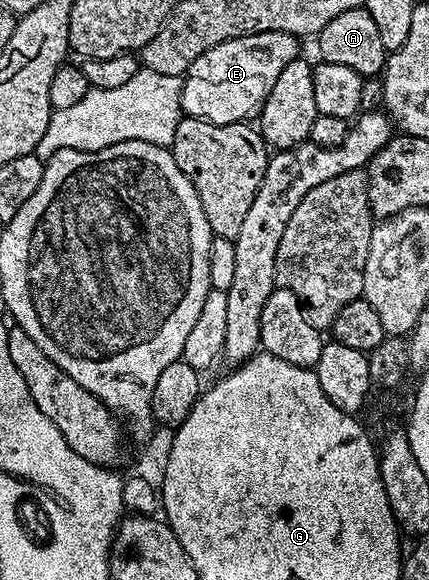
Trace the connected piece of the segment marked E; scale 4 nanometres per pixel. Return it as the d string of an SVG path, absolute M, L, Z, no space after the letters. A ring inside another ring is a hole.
M258 32L221 42L188 66L182 77L181 106L187 116L214 124L242 124L250 121L263 106L264 98L273 90L273 82L289 66L300 59L300 37L288 32Z

